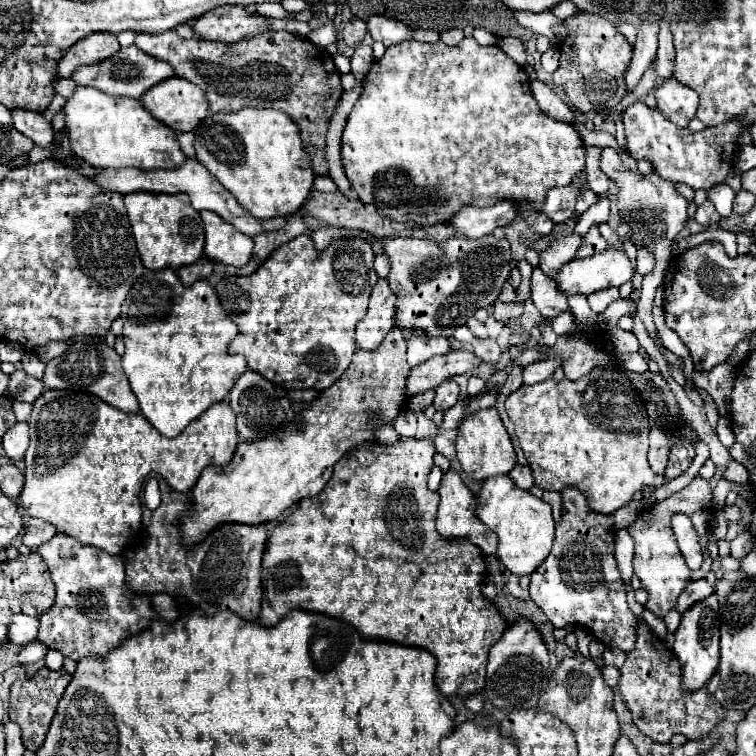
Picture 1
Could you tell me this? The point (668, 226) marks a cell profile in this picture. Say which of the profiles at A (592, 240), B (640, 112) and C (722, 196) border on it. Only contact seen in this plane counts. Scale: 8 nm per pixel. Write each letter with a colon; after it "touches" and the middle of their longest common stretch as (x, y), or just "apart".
A: apart
B: touches (664, 178)
C: apart

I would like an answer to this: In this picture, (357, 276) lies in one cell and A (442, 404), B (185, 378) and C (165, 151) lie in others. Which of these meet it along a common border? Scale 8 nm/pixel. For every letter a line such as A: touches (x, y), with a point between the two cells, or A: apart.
A: apart
B: touches (237, 329)
C: apart

